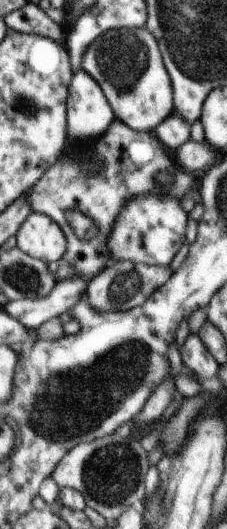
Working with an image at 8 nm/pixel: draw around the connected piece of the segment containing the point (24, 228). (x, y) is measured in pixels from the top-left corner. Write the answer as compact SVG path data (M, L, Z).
M32 212L16 232L18 248L26 255L47 264L62 259L67 249L67 237L52 218Z

